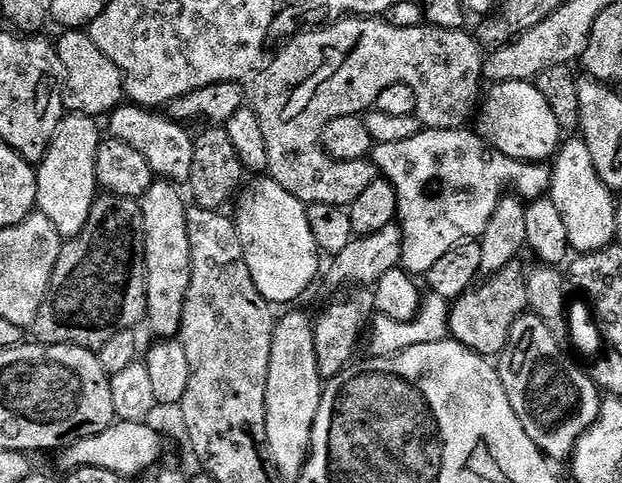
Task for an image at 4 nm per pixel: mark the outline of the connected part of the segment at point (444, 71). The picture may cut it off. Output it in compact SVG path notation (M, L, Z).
M348 17L340 23L329 23L320 28L320 31L300 30L294 39L286 40L280 46L283 48L271 60L266 60L267 68L265 63L262 70L254 76L253 106L257 121L261 121L261 130L265 132L265 145L269 149L266 174L306 205L316 203L348 208L377 178L375 164L366 158L337 160L327 154L322 144L325 127L334 118L346 115L362 116L372 110L377 97L381 97L381 89L389 89L389 85L409 81L407 71L411 71L411 67L439 67L439 103L451 103L451 119L447 119L447 123L456 123L459 129L466 128L481 103L479 83L484 82L485 59L483 55L479 56L479 47L475 44L474 37L467 35L466 30L447 32L430 25L398 28L387 23L383 17Z

